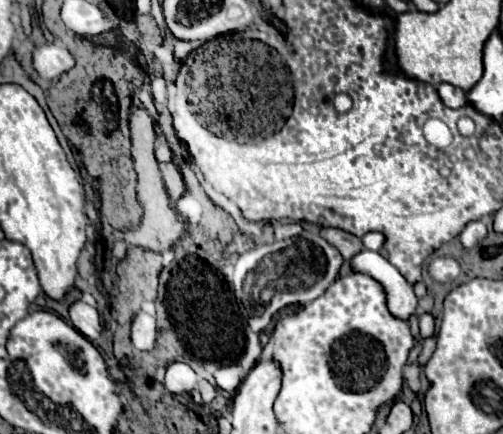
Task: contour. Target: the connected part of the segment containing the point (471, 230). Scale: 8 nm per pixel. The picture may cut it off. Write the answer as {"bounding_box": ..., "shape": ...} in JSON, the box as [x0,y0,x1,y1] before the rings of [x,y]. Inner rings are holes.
{"bounding_box":[460,221,486,249],"shape":[[[472,221],[460,233],[460,243],[464,249],[472,249],[478,241],[482,241],[482,237],[486,237],[486,225],[482,221]]]}

